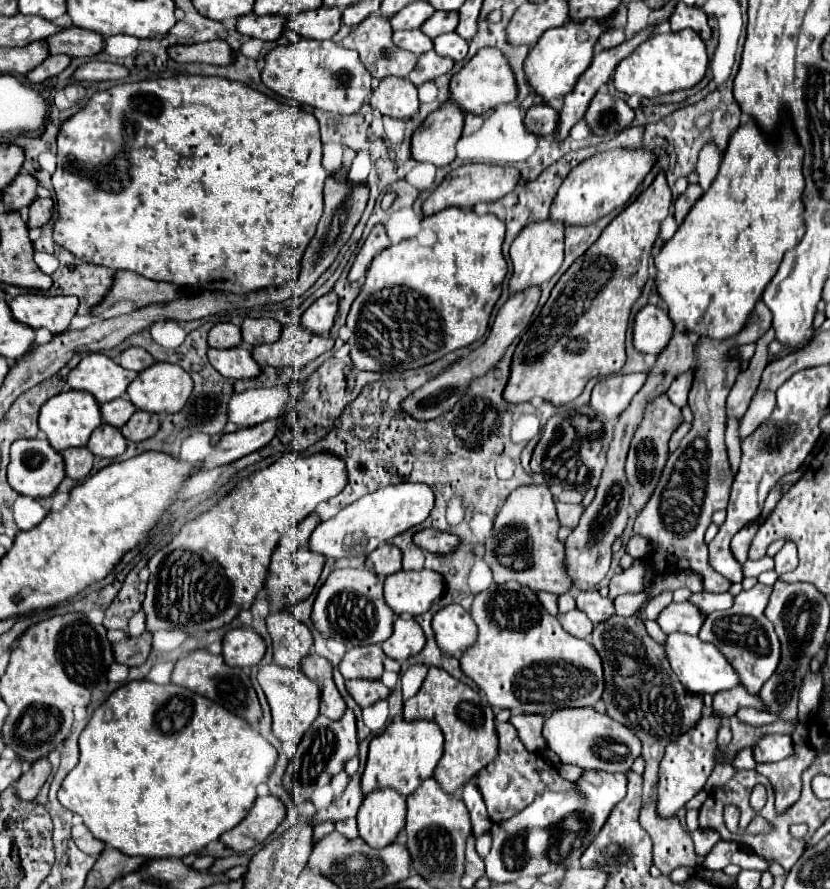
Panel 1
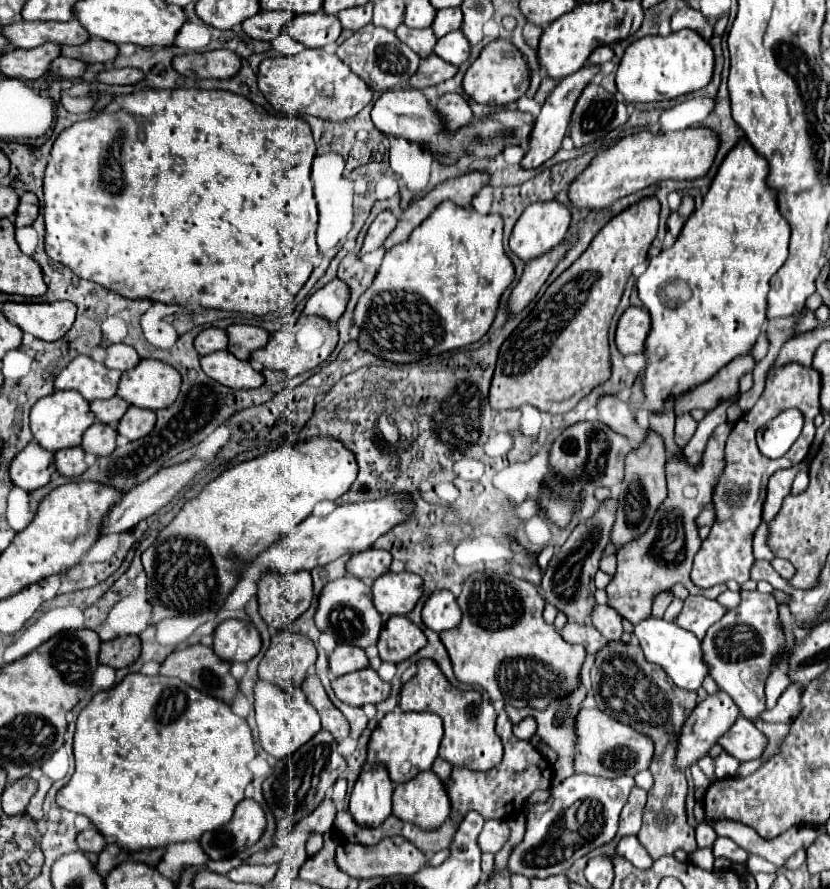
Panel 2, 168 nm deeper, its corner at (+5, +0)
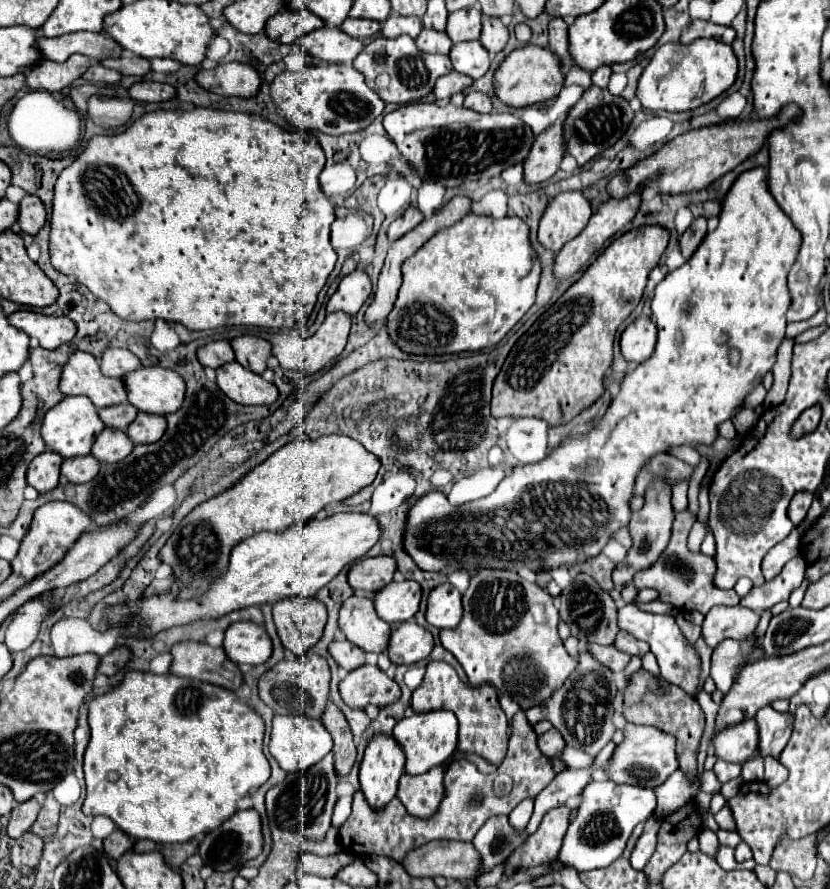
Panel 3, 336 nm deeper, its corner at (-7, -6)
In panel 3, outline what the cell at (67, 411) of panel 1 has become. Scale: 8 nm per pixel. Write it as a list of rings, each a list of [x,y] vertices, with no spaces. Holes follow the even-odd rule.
[[[74,395],[74,397],[64,397],[58,405],[54,405],[42,421],[42,437],[46,447],[52,451],[60,453],[62,457],[74,457],[74,455],[88,455],[92,449],[94,439],[98,433],[104,429],[102,419],[96,413],[96,407],[92,401],[84,395]]]

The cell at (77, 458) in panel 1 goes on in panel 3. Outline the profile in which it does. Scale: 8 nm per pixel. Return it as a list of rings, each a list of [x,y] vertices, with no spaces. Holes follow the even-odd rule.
[[[92,455],[70,457],[70,459],[64,459],[62,463],[62,475],[70,483],[88,483],[96,477],[98,469],[100,469],[100,463]]]

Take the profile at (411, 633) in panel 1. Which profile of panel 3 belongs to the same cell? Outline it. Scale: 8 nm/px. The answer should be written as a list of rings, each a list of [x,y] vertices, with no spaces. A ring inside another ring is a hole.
[[[416,621],[400,623],[392,629],[388,643],[388,657],[394,665],[412,665],[426,659],[434,649],[432,633]]]

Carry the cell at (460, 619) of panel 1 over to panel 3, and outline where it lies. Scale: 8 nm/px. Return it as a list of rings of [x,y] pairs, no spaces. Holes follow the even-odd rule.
[[[438,585],[428,597],[426,621],[438,629],[454,629],[462,619],[462,595],[450,585]]]

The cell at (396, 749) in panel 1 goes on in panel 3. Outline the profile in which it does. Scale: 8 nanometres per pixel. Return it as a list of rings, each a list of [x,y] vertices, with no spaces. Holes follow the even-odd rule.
[[[428,711],[412,717],[404,717],[394,725],[392,737],[398,741],[406,755],[406,773],[422,775],[432,767],[442,765],[456,749],[458,739],[458,719],[450,711]]]

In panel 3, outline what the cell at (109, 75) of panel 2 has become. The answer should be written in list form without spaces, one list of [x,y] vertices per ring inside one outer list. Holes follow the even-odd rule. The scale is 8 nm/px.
[[[140,81],[128,89],[130,97],[136,101],[166,101],[176,95],[176,89],[168,83],[158,81]]]

